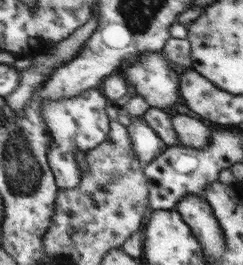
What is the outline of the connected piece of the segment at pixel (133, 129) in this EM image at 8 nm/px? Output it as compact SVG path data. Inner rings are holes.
M142 117L133 118L127 130L134 153L144 166L163 151L166 151L167 145Z

